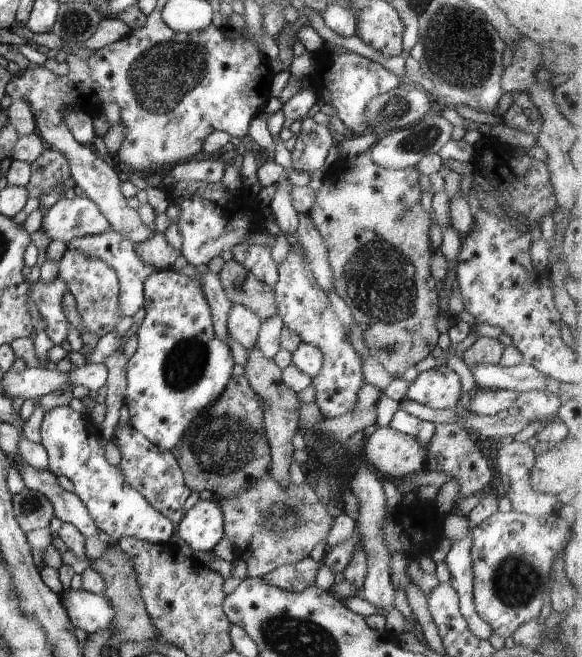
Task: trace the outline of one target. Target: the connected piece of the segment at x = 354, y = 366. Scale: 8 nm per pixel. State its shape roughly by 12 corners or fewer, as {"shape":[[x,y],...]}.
{"shape":[[290,249],[277,314],[324,354],[311,382],[323,418],[350,414],[365,380],[344,322]]}

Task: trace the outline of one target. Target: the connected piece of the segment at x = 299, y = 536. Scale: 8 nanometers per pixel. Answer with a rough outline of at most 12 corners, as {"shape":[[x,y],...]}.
{"shape":[[266,472],[215,498],[224,537],[263,577],[298,564],[334,519],[311,477]]}

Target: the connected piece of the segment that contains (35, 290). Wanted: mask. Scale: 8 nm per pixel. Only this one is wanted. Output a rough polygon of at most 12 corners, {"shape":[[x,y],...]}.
{"shape":[[60,276],[50,284],[29,285],[30,298],[46,322],[55,345],[66,341],[71,323],[62,300],[68,284]]}

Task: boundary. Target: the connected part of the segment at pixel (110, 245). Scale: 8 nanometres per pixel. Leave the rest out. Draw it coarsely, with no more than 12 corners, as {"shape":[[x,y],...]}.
{"shape":[[114,229],[69,240],[68,248],[116,271],[120,312],[144,306],[144,280],[156,271]]}

